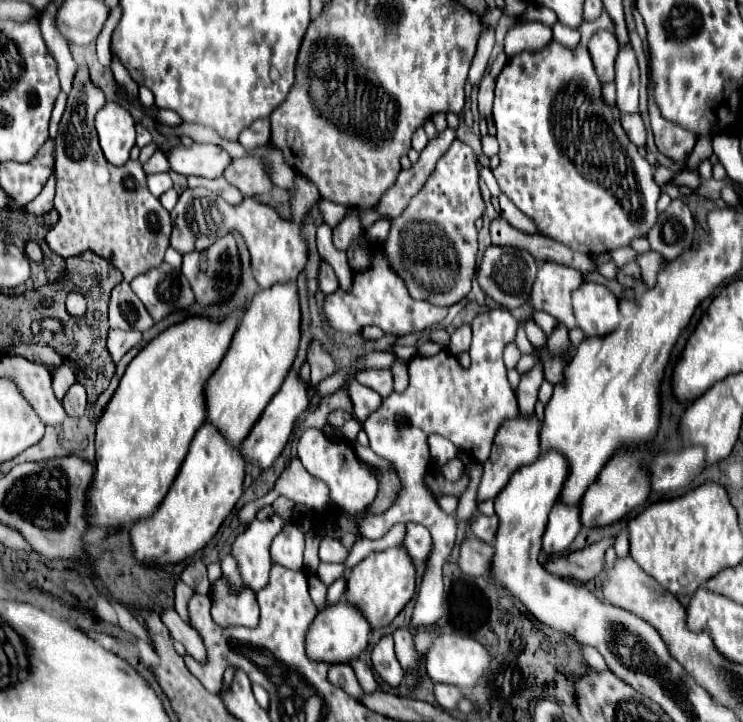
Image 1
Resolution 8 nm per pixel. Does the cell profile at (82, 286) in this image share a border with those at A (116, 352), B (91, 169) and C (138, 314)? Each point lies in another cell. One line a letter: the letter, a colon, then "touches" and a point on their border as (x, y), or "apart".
A: touches (107, 347)
B: touches (101, 257)
C: touches (108, 303)

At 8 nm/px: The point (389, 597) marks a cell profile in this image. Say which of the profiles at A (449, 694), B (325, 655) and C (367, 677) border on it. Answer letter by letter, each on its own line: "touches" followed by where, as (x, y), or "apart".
A: apart
B: touches (359, 611)
C: apart

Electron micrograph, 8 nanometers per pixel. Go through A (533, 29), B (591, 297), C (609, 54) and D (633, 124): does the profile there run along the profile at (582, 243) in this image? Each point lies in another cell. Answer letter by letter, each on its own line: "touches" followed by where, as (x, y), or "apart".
A: touches (530, 50)
B: apart
C: touches (593, 66)
D: touches (627, 134)

